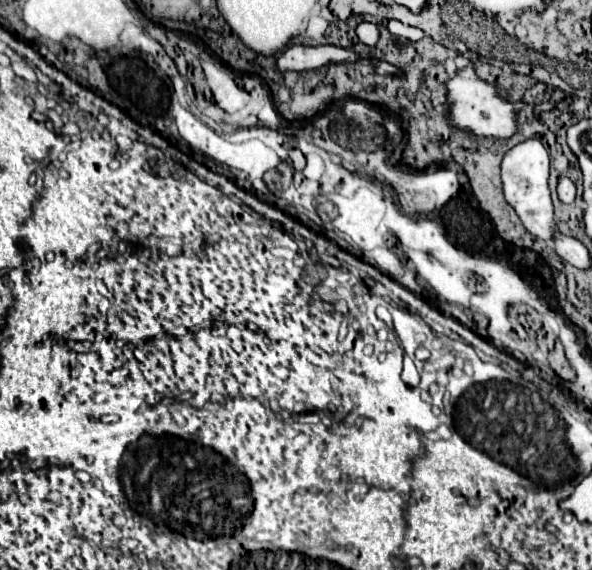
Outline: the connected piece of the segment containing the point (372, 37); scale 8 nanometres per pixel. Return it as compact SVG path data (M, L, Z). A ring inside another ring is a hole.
M361 22L357 26L357 38L367 46L375 46L379 40L379 26L373 22Z

